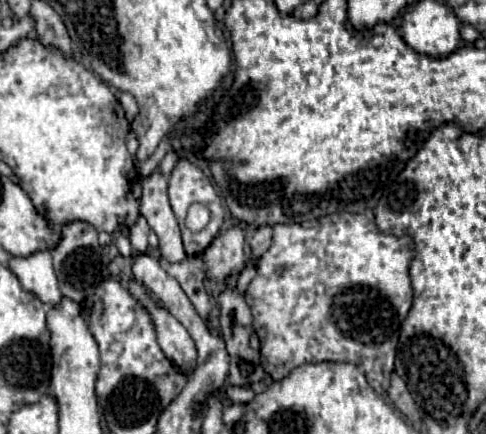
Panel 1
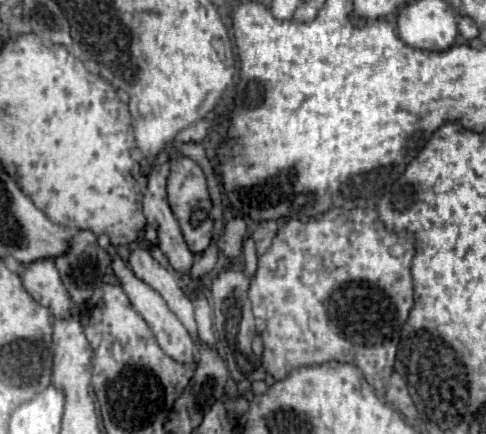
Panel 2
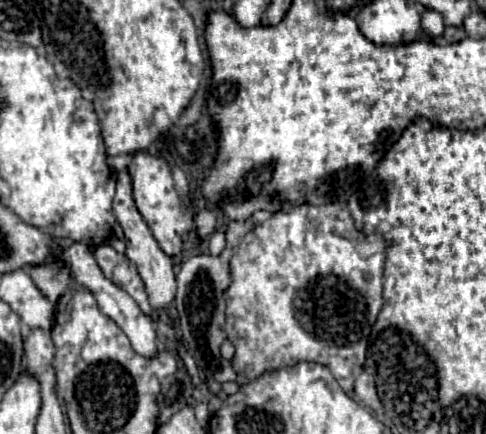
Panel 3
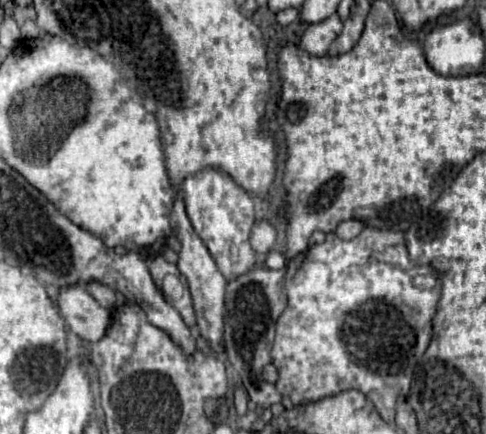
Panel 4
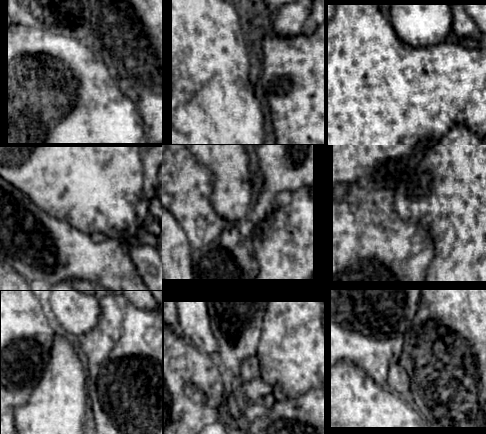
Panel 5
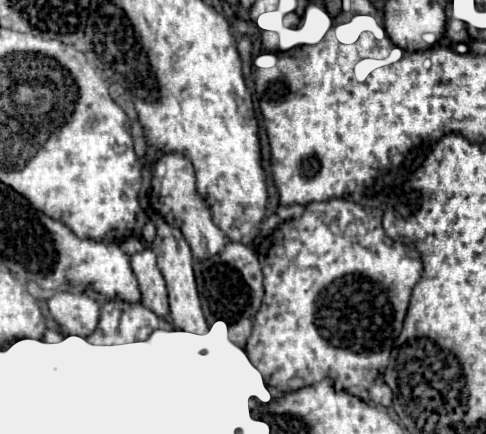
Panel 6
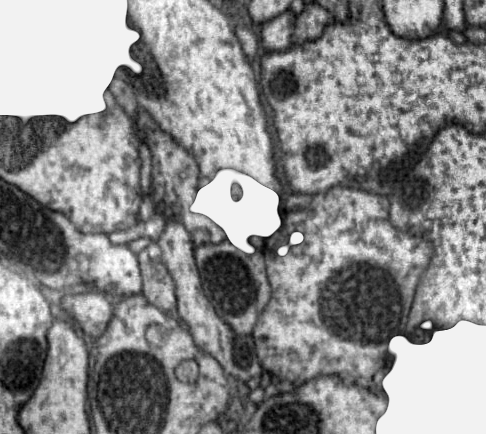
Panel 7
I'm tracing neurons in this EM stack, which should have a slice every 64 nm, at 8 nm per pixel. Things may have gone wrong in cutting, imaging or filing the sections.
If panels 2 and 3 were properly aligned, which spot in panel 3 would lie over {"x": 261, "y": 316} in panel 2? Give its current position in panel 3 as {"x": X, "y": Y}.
{"x": 230, "y": 316}

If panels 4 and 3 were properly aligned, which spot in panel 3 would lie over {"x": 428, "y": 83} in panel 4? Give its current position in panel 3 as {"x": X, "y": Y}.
{"x": 362, "y": 51}

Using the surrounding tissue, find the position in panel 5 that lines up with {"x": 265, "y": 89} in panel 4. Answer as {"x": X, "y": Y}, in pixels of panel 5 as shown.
{"x": 244, "y": 67}

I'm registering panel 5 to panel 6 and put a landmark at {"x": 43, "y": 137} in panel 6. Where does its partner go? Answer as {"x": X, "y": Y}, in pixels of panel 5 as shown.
{"x": 53, "y": 132}

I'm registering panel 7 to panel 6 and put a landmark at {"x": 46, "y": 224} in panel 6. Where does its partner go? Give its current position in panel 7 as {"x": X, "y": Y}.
{"x": 51, "y": 221}

